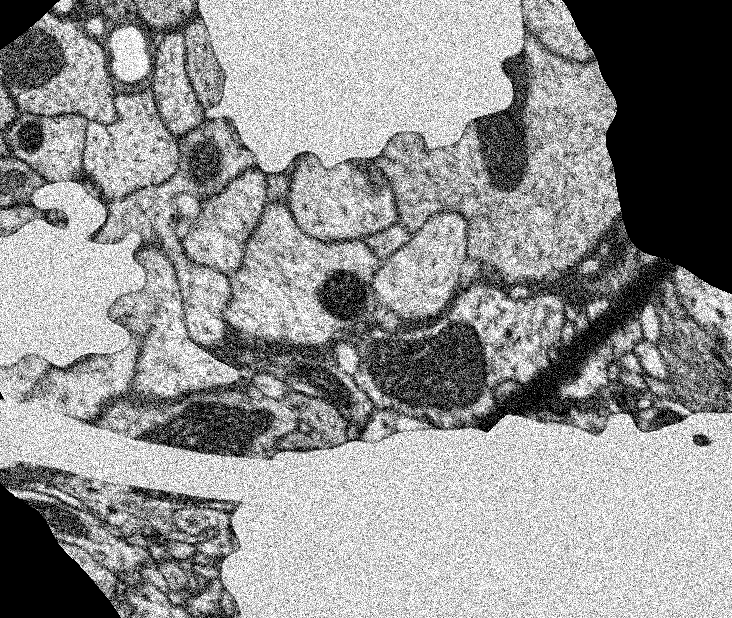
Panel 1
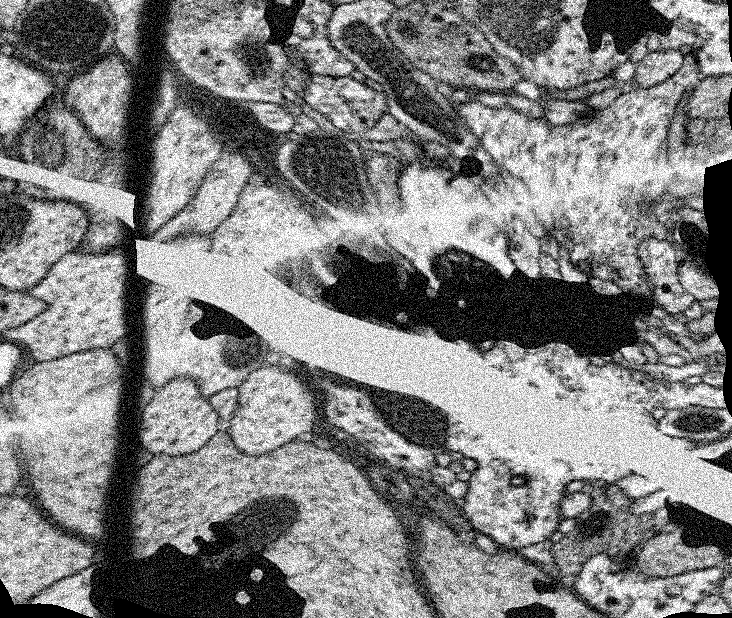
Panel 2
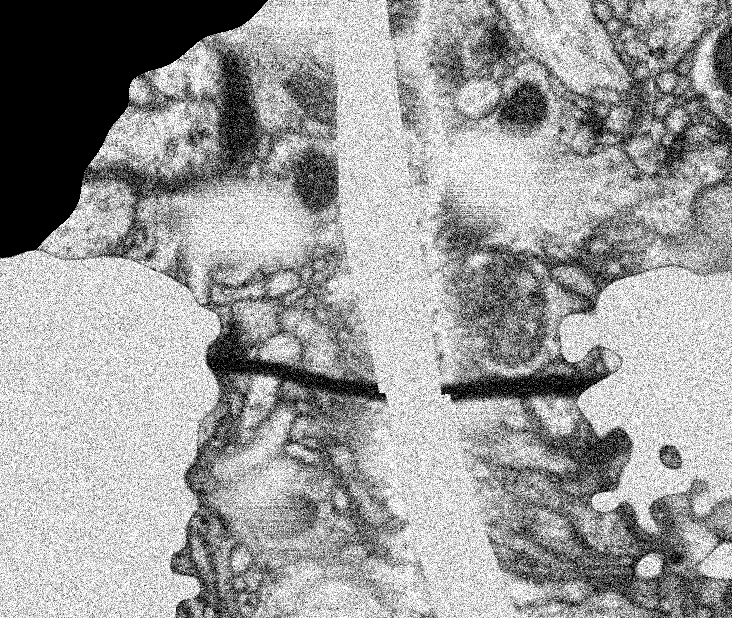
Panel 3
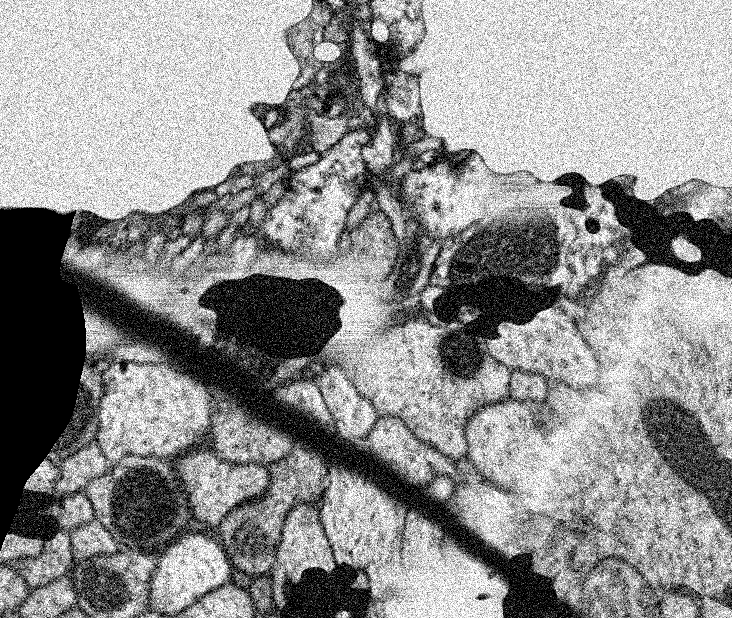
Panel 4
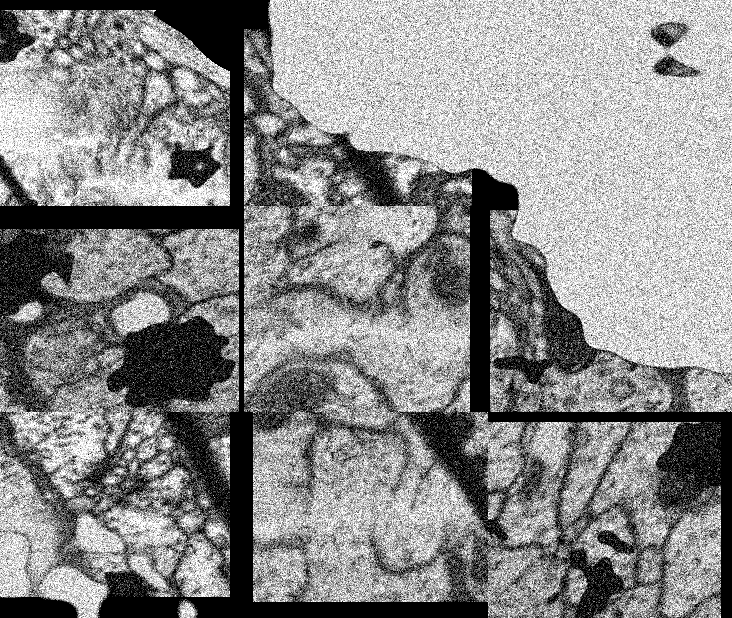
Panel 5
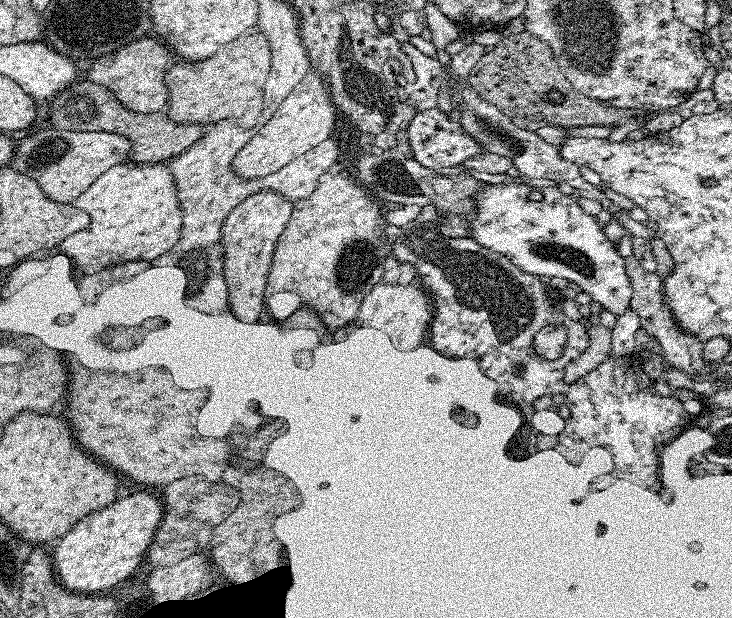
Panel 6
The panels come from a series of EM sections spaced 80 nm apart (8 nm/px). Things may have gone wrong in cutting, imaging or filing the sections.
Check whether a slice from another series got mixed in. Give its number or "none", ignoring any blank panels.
3

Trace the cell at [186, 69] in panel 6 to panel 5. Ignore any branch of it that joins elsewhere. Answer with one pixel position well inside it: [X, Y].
[354, 473]

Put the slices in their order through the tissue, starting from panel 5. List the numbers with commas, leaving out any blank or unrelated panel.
5, 4, 1, 6, 2

